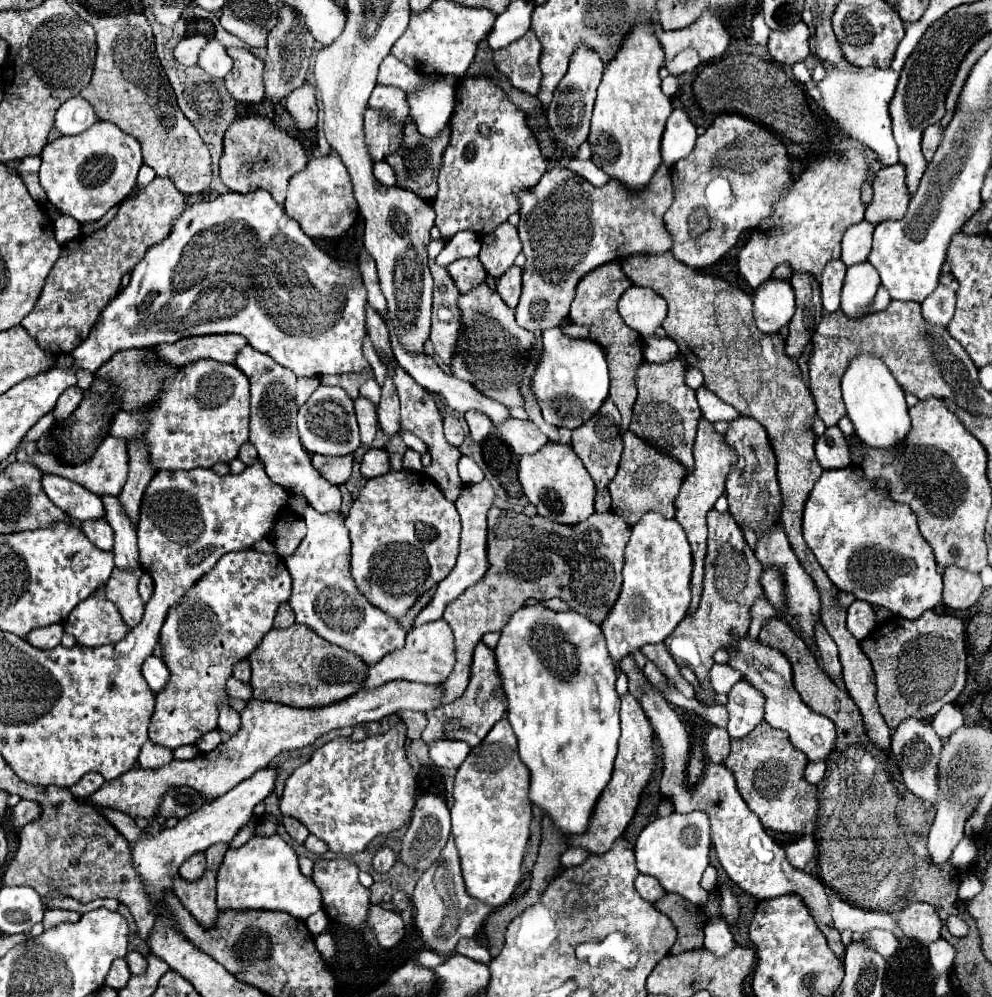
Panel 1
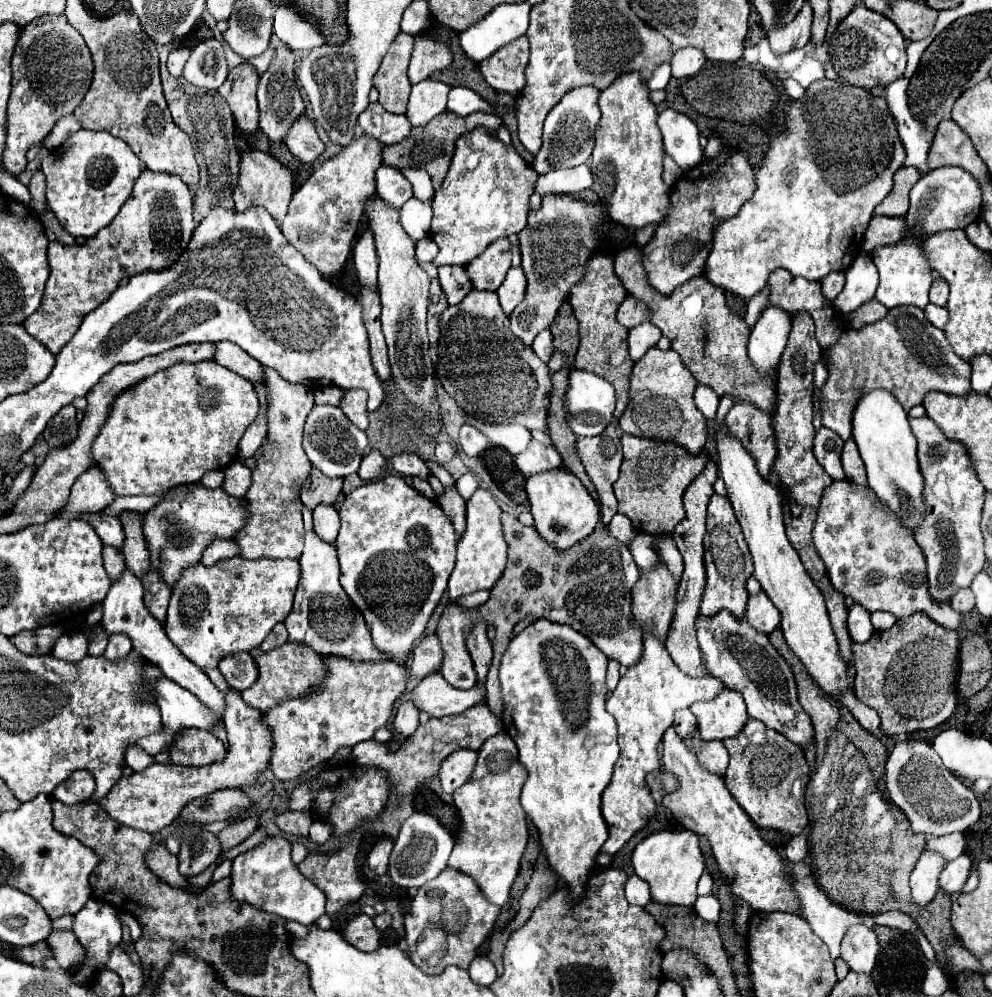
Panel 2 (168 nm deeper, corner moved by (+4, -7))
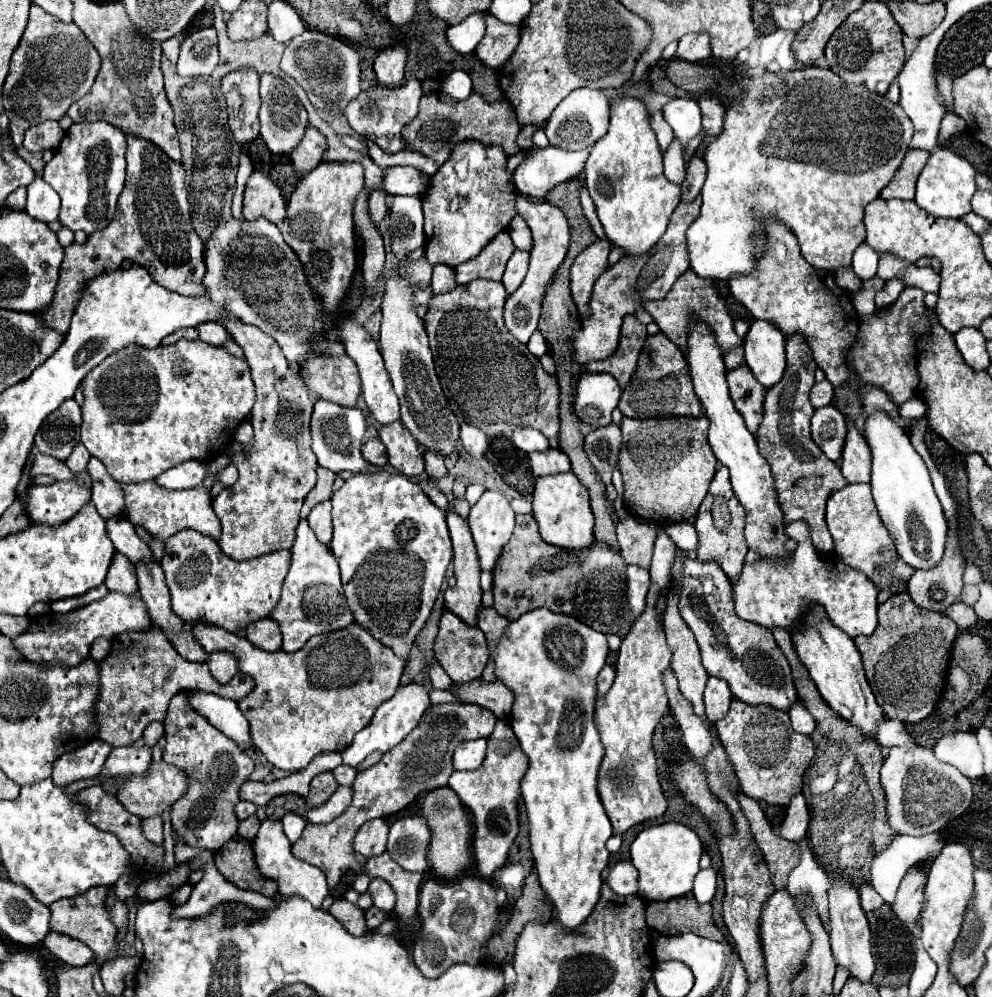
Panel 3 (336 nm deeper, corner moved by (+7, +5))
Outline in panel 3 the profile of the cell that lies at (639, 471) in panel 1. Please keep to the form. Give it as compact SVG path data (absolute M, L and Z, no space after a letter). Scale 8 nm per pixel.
M623 417L621 431L623 431L623 445L619 453L619 471L623 475L625 485L625 507L637 519L651 519L653 523L681 523L689 521L697 515L697 509L707 495L709 483L715 475L717 459L707 443L707 417L693 419L693 417L671 417L671 419L629 419Z

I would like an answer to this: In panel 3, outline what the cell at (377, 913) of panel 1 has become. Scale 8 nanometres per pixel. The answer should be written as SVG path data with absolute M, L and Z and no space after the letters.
M337 899L329 913L339 919L343 923L343 927L351 933L351 935L365 935L367 933L367 925L363 919L363 909L357 907L355 903L349 903L345 899Z

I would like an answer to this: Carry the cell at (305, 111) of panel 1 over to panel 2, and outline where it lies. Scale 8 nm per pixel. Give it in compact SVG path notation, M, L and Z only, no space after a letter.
M306 115L298 119L298 123L294 123L294 127L290 129L290 135L286 137L286 147L298 161L306 165L314 165L314 161L324 151L324 143L316 133L314 123Z

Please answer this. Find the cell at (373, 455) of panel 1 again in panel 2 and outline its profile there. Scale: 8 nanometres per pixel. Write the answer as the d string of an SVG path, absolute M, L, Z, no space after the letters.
M370 451L362 459L362 465L358 469L358 475L364 481L374 481L374 479L384 477L386 475L386 469L388 469L388 461L382 457L382 453L380 451Z

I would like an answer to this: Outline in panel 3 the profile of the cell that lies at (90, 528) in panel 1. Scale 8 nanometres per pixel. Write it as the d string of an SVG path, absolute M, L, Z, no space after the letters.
M115 553L115 559L111 561L111 571L107 573L105 585L109 591L121 591L127 595L137 593L137 575L135 567L129 559L123 559L123 555Z

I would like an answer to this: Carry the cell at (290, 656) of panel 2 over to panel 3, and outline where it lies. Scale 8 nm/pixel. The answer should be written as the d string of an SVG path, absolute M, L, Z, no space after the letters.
M161 629L149 633L123 633L113 639L111 653L101 665L101 691L97 701L97 723L99 739L111 743L113 747L131 747L141 735L147 723L165 721L167 705L171 697L185 689L215 691L233 701L247 697L255 681L251 677L233 677L227 685L215 683L209 673L207 663L191 663L179 657L173 645L163 637Z

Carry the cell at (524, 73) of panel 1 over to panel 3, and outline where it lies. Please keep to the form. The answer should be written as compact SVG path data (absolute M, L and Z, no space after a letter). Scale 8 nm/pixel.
M487 15L487 33L479 41L475 53L487 67L499 69L503 63L509 61L519 41L521 41L519 25L507 25Z

